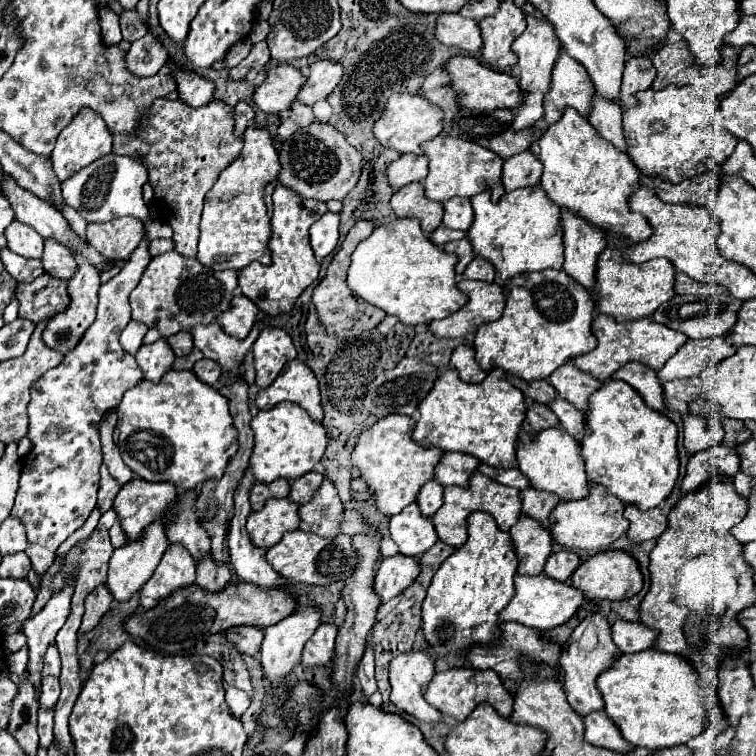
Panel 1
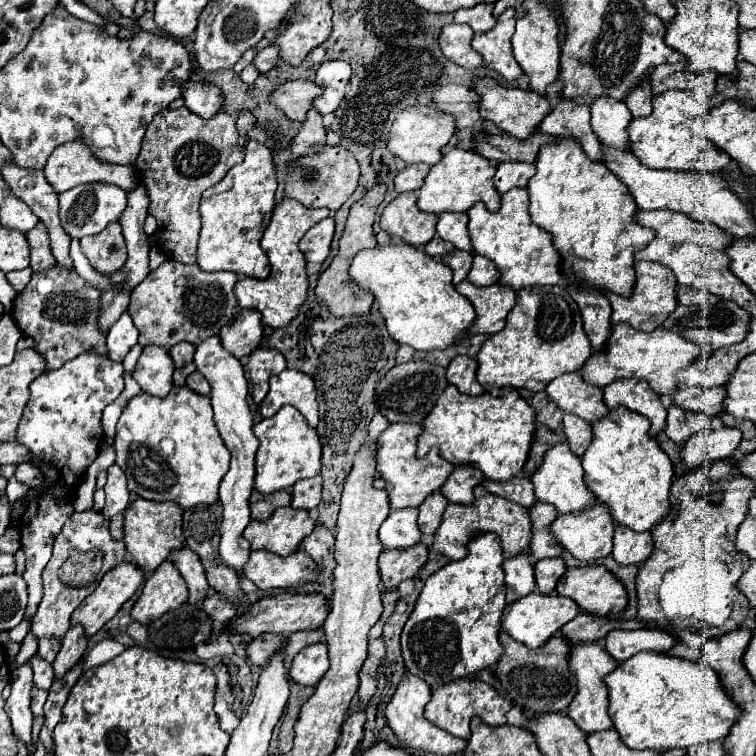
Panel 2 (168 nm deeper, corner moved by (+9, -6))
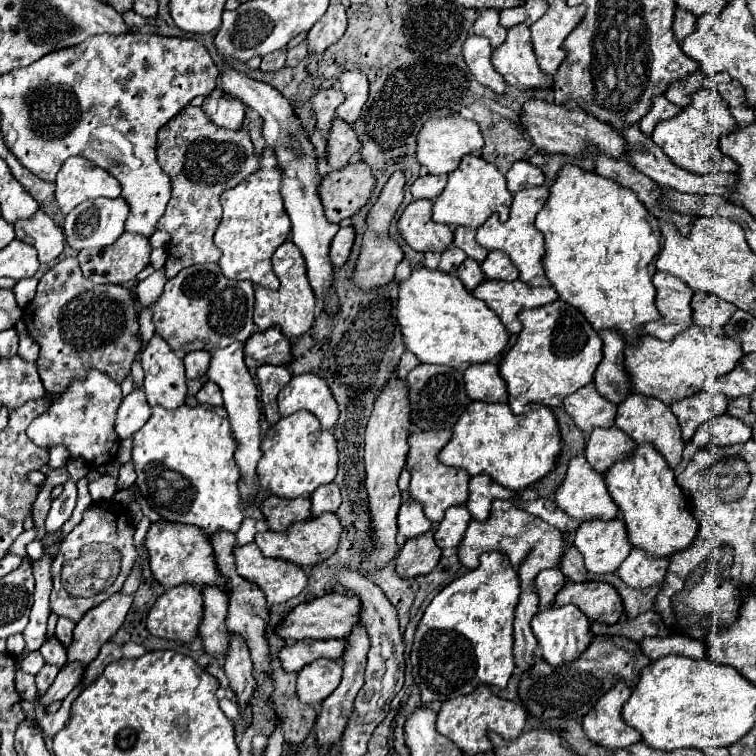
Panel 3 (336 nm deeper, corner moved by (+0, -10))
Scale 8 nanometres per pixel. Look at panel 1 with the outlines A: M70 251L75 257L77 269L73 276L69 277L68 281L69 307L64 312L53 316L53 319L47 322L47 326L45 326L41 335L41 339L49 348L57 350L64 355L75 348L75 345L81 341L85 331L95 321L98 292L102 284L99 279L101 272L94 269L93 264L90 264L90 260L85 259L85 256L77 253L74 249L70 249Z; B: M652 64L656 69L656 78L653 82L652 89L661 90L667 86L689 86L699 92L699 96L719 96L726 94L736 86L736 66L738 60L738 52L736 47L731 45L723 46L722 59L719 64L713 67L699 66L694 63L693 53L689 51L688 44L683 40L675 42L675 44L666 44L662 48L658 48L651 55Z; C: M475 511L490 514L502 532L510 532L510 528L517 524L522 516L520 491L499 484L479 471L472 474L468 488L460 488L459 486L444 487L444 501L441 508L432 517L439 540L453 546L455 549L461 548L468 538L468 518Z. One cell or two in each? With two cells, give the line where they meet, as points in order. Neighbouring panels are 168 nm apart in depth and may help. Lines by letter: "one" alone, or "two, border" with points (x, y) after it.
A: one
B: one
C: one

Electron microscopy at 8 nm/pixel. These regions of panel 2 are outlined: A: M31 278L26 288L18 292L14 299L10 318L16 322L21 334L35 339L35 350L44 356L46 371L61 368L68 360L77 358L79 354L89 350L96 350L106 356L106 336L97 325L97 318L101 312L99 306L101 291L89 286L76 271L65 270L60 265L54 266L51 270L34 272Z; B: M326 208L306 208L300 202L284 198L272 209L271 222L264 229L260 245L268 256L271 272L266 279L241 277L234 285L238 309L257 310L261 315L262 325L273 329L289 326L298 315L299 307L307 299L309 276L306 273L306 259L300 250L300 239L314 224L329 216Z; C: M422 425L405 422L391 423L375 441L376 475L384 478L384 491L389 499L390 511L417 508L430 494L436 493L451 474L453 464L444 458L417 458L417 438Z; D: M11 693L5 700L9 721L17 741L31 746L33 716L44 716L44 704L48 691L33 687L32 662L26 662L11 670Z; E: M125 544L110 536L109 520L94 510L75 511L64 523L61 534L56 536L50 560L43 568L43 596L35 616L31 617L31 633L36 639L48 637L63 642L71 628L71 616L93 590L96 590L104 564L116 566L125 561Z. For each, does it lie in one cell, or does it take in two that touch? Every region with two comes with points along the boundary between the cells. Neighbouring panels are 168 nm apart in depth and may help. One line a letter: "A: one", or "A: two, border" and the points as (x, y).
A: one
B: one
C: one
D: two, border (33, 687), (30, 690), (30, 711), (33, 715)
E: one

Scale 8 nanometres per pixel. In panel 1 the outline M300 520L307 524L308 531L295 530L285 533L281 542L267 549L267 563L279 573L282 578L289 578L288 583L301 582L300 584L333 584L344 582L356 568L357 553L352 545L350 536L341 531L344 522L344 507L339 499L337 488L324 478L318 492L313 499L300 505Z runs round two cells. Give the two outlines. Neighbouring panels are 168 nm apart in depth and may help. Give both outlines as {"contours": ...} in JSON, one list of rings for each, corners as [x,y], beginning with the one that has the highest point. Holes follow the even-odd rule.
{"contours":[[[[324,478],[313,499],[300,505],[300,520],[307,524],[308,531],[325,538],[336,538],[342,534],[344,507],[339,499],[337,488]]],[[[299,529],[285,533],[281,542],[267,549],[266,559],[271,568],[279,573],[279,576],[289,578],[288,583],[301,582],[300,584],[303,585],[344,582],[351,577],[358,562],[350,536],[342,533],[336,538],[325,538]]]]}

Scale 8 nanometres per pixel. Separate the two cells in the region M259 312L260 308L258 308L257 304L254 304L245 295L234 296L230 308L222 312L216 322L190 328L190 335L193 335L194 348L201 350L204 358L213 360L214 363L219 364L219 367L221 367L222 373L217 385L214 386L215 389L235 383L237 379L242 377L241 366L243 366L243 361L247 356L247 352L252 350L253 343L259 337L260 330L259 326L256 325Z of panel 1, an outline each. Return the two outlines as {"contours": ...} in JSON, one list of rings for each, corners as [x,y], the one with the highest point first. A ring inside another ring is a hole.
{"contours":[[[[245,295],[234,296],[230,308],[222,312],[216,321],[226,334],[244,340],[251,329],[256,326],[259,312],[260,308],[257,304],[254,304]]],[[[213,322],[209,325],[198,325],[190,328],[190,335],[193,335],[194,348],[203,352],[204,358],[213,360],[221,367],[221,376],[218,379],[215,389],[235,383],[242,377],[243,361],[247,352],[252,350],[253,343],[259,337],[259,326],[253,327],[247,338],[237,339],[222,330],[219,323]]]]}

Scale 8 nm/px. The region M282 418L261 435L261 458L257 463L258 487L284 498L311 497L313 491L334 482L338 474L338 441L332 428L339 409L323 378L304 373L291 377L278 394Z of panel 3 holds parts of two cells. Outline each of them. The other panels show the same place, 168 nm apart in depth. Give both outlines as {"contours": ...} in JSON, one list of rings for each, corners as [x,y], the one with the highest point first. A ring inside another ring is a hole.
{"contours":[[[[309,373],[291,377],[287,386],[279,391],[278,408],[282,417],[307,410],[319,419],[321,427],[329,431],[336,426],[340,415],[325,380]]],[[[307,410],[284,416],[261,435],[261,458],[257,463],[258,487],[284,498],[311,497],[313,491],[334,482],[338,474],[338,441],[333,431],[321,427]]]]}

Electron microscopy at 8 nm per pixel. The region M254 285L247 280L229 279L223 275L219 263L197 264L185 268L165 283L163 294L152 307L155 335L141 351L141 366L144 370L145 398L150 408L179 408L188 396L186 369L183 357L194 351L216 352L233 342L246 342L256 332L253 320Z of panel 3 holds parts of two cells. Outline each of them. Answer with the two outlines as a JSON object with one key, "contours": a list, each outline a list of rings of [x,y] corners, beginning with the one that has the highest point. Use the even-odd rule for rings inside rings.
{"contours":[[[[219,263],[197,264],[185,268],[165,283],[163,294],[152,307],[155,334],[160,334],[178,358],[194,351],[216,352],[233,342],[246,342],[256,332],[253,320],[254,285],[247,280],[229,279],[223,275]]],[[[160,334],[150,337],[141,351],[145,398],[150,408],[179,408],[188,396],[184,360],[178,358]]]]}

